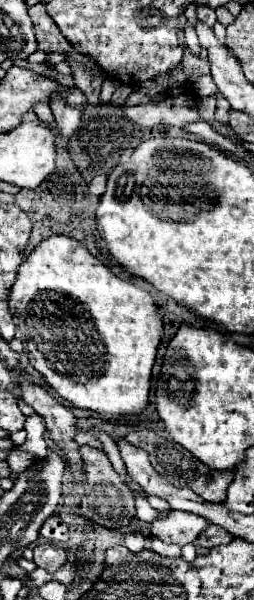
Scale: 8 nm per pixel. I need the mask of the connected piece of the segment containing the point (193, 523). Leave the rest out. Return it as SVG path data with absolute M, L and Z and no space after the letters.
M172 510L168 516L156 518L150 524L150 536L160 538L166 544L190 544L208 526L208 522L196 514Z

